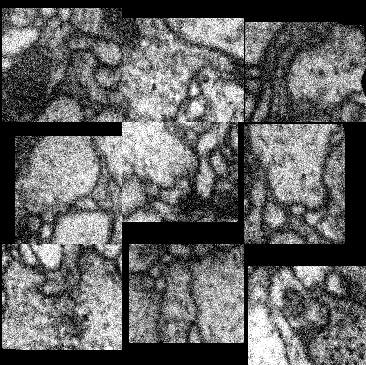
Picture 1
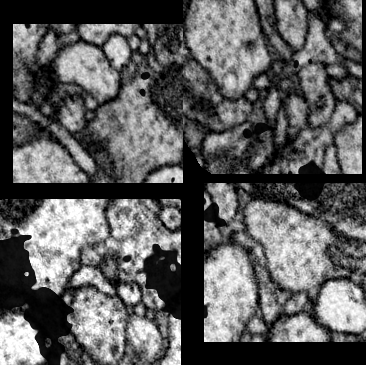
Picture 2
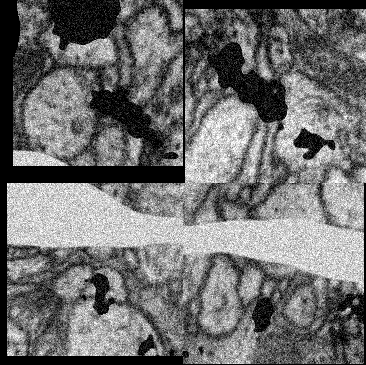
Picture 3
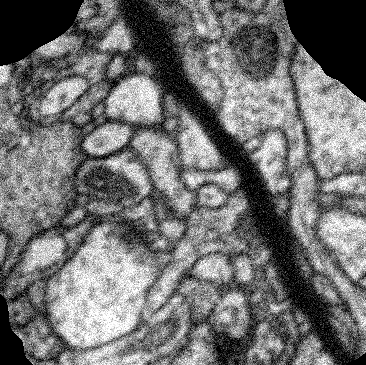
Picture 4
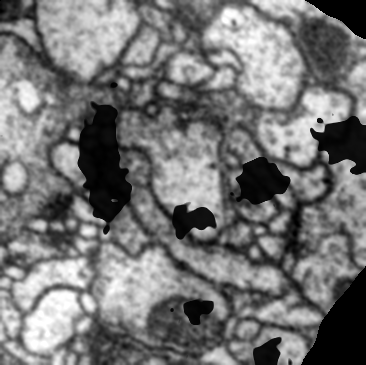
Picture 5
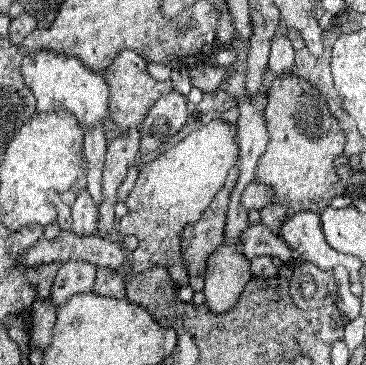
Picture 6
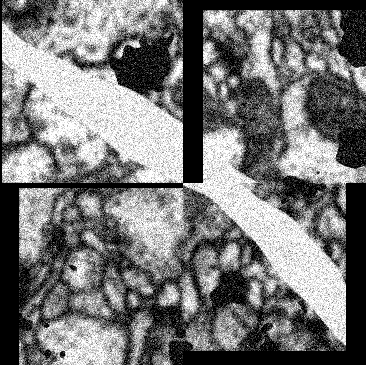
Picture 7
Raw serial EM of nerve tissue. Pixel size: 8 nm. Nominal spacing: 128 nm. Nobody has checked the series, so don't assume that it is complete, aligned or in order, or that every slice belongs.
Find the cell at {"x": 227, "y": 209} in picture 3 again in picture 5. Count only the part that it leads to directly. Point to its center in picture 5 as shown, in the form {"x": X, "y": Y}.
{"x": 84, "y": 211}

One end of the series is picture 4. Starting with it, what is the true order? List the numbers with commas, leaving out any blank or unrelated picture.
4, 1, 2, 3, 6, 5, 7

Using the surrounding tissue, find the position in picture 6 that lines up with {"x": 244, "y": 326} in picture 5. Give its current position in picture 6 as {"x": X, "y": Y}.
{"x": 281, "y": 61}

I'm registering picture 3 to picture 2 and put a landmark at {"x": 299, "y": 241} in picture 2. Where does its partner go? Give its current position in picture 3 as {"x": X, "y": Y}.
{"x": 325, "y": 119}

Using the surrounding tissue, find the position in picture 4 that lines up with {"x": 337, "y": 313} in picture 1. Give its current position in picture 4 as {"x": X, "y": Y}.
{"x": 193, "y": 356}

